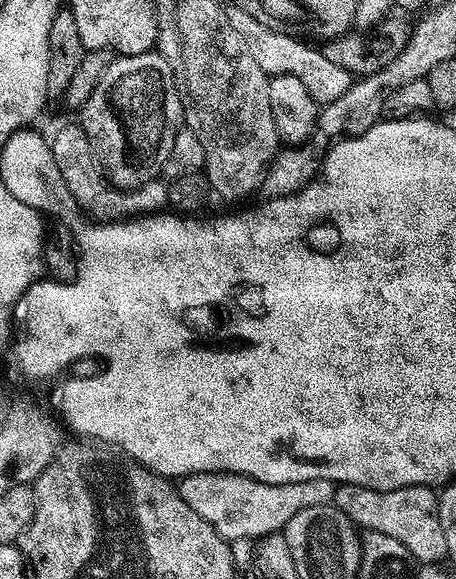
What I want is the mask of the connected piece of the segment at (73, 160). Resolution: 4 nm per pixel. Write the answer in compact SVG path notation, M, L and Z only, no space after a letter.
M77 122L64 124L55 133L54 139L52 135L49 144L56 157L56 165L60 165L60 173L64 173L64 181L72 197L91 220L106 221L111 217L145 217L161 212L170 202L170 187L161 178L148 181L137 191L117 191L107 186L104 182L104 172L94 150L91 149L90 142L86 140L84 129Z

